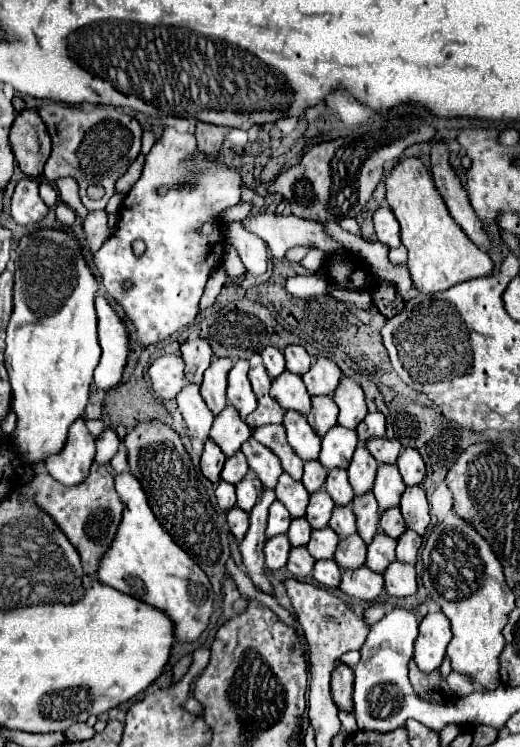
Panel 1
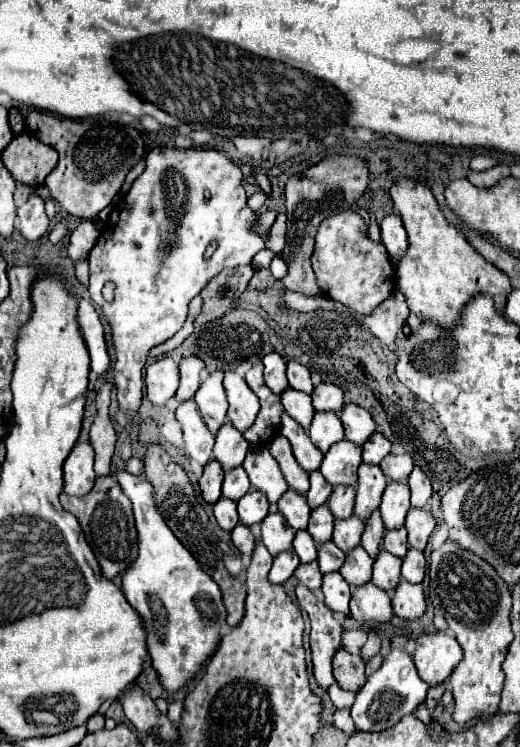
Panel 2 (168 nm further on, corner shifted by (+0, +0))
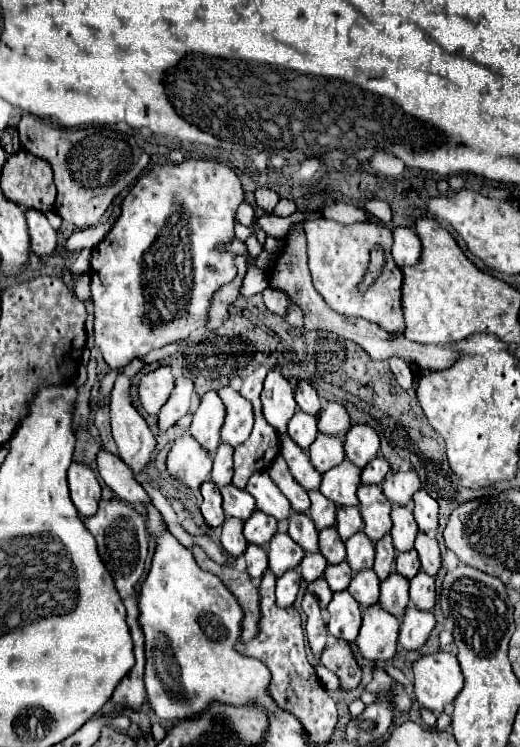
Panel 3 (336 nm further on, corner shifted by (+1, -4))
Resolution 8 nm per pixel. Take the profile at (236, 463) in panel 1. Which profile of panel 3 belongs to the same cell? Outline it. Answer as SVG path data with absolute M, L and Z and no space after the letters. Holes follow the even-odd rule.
M233 483L221 487L221 495L223 495L223 511L227 517L237 517L245 521L255 509L255 499L251 497L251 493L235 487Z

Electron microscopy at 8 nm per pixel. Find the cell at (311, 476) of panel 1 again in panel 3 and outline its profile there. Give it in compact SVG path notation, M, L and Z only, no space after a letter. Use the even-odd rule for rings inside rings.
M317 489L309 491L309 499L311 499L309 515L311 515L315 527L317 529L331 527L335 523L335 505L331 501L327 501L327 497L323 497L323 493L319 493Z

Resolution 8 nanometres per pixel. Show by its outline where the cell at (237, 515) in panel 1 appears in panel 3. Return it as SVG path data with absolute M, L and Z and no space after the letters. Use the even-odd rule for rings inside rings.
M247 543L247 549L245 549L243 557L247 561L247 573L253 579L259 579L263 575L263 571L267 569L267 553L265 553L265 549L259 547L259 545Z

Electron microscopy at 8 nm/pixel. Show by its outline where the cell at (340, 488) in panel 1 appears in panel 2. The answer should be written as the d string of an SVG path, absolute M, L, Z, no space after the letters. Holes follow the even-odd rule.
M338 485L328 499L328 509L332 511L332 515L336 519L348 519L352 515L352 509L354 509L354 497L356 497L354 487Z

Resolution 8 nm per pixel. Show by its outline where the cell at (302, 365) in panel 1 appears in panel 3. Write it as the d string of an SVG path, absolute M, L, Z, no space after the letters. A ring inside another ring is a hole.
M299 381L297 383L297 387L295 387L295 401L297 401L301 411L311 413L311 415L317 415L319 409L321 409L317 391L307 381Z

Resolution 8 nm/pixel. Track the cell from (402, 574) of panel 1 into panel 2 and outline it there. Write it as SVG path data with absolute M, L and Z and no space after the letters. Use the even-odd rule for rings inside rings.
M400 581L392 597L392 607L400 619L406 619L406 621L420 619L426 611L426 595L422 585Z

